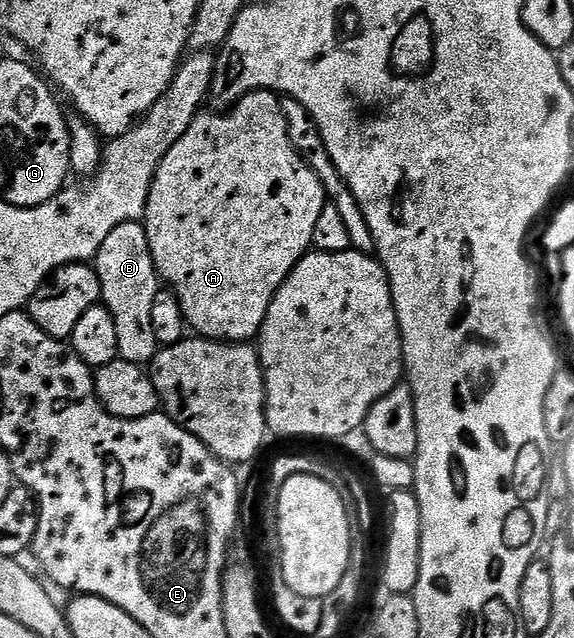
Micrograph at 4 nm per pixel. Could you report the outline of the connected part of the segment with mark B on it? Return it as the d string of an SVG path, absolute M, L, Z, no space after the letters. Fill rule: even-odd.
M130 221L114 227L95 255L94 268L99 277L101 302L114 316L117 356L138 366L149 364L160 349L151 323L154 296L160 292L160 276L143 222Z

